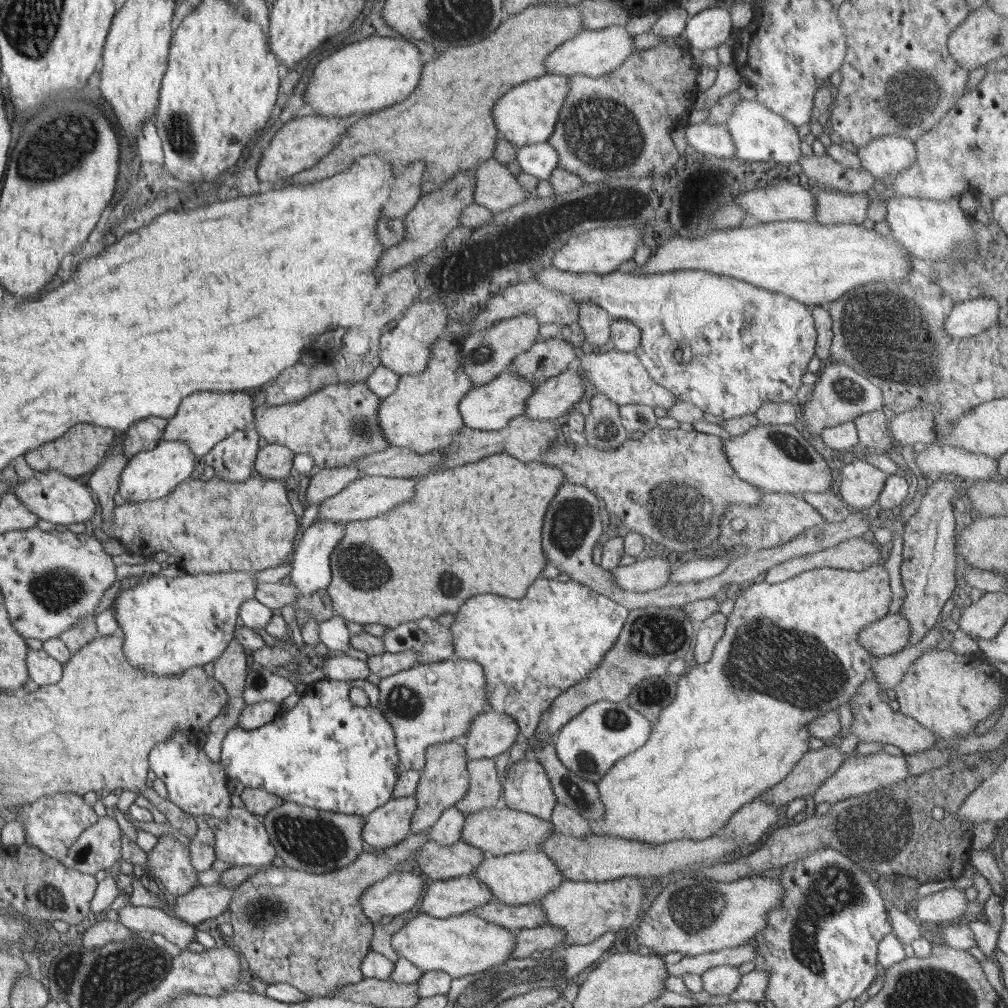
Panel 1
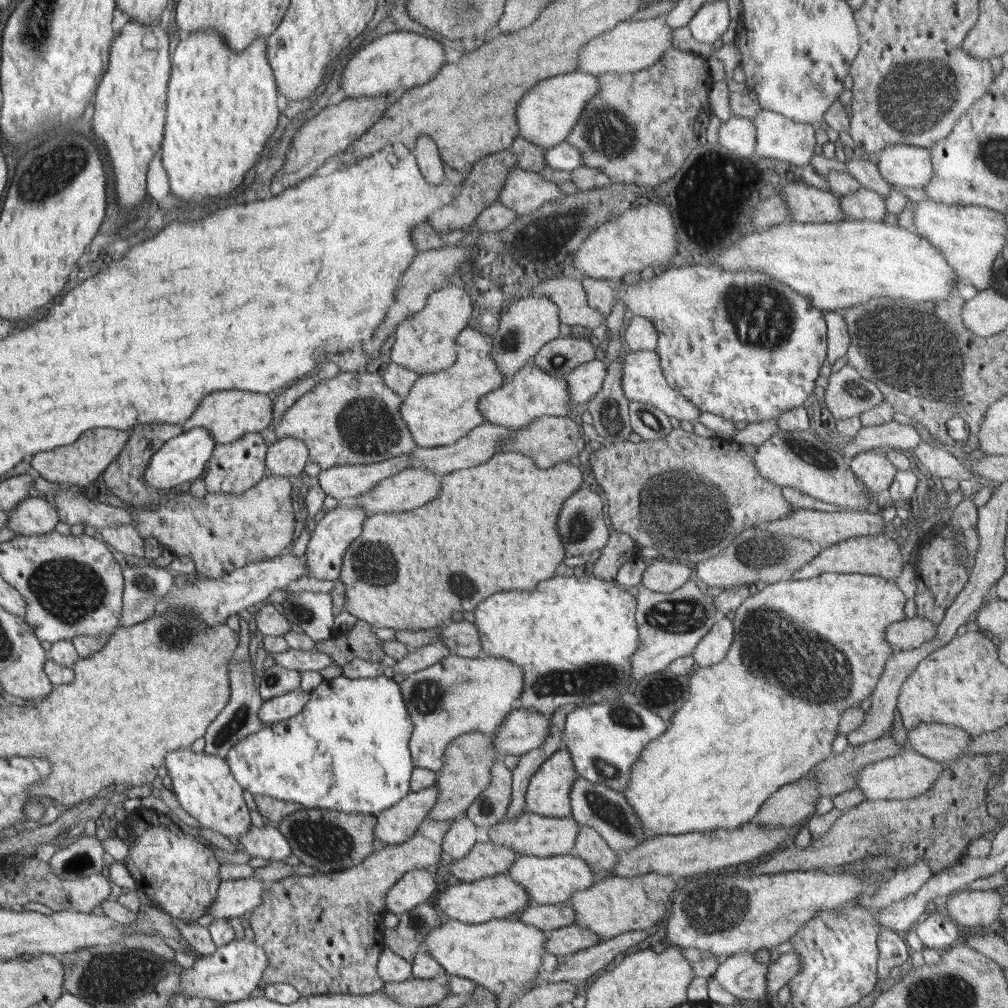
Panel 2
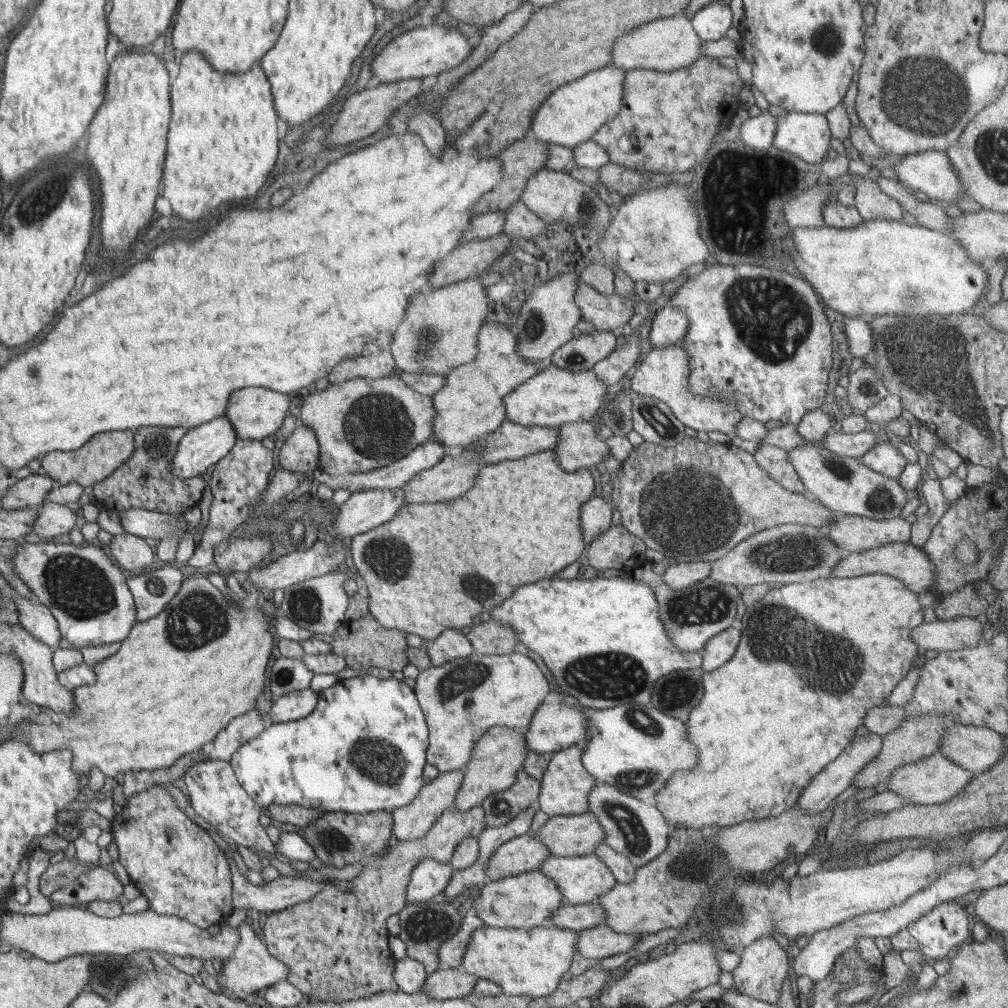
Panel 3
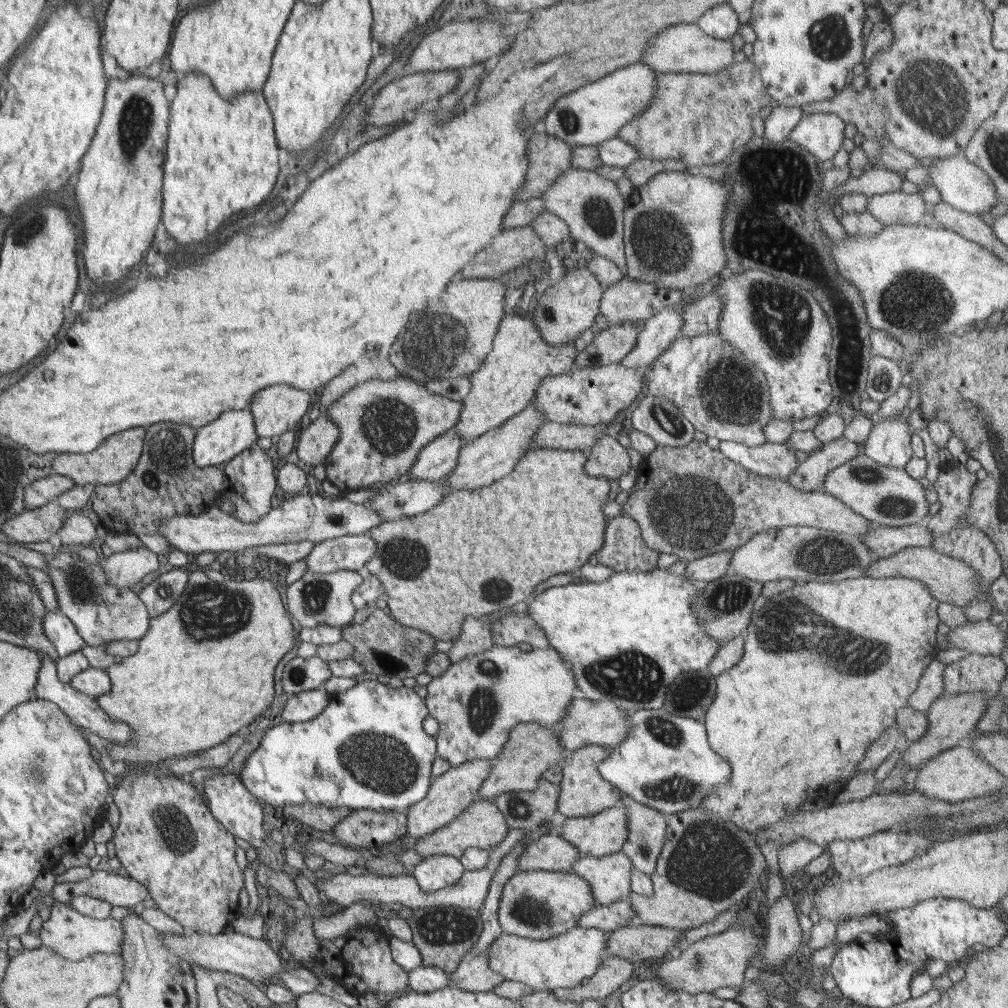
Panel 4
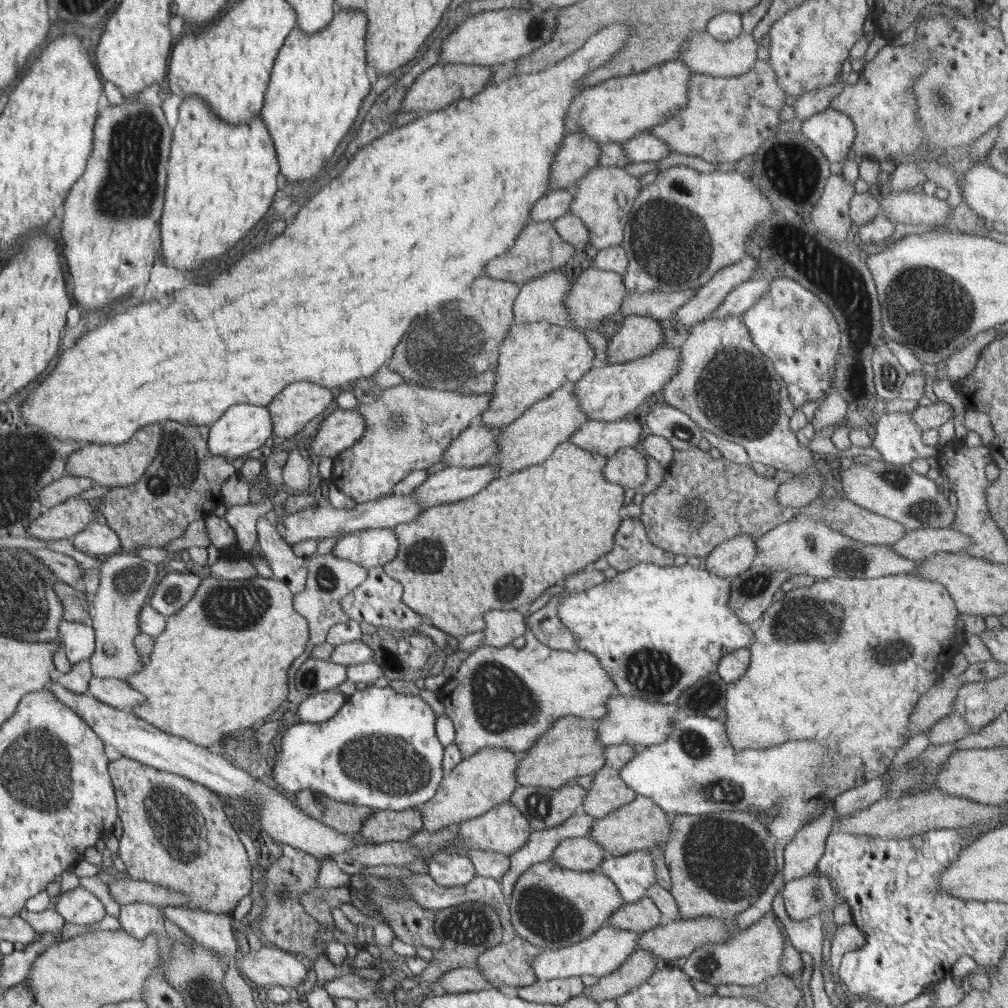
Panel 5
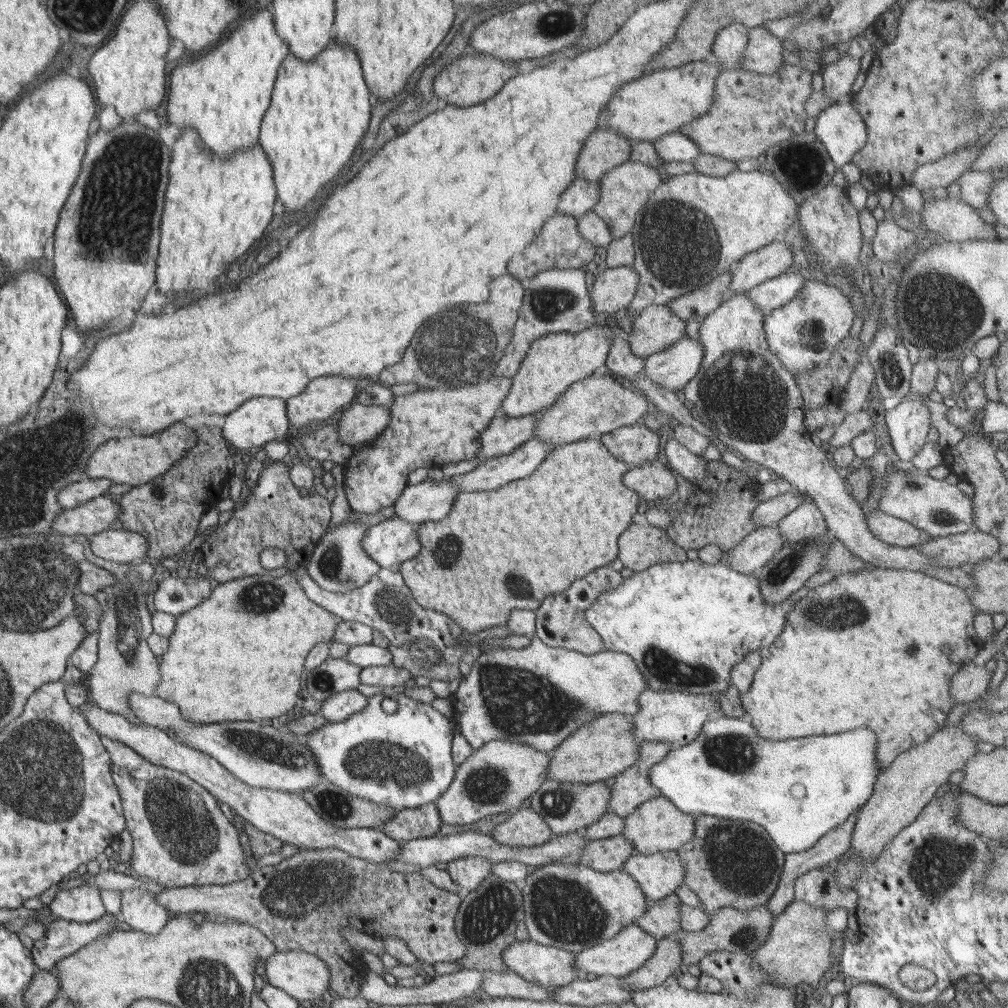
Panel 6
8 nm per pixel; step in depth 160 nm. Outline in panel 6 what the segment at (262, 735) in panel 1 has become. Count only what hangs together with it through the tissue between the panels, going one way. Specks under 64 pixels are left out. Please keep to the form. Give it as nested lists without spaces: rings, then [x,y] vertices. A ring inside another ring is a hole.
[[[392,687],[375,696],[366,697],[366,707],[342,722],[326,723],[321,728],[306,735],[307,743],[315,754],[323,780],[346,789],[348,793],[381,805],[388,805],[396,811],[416,808],[435,803],[438,797],[449,790],[457,772],[452,762],[452,724],[430,703],[420,703],[407,698],[404,693],[396,693]],[[390,698],[398,703],[396,712],[386,714],[382,701]]]

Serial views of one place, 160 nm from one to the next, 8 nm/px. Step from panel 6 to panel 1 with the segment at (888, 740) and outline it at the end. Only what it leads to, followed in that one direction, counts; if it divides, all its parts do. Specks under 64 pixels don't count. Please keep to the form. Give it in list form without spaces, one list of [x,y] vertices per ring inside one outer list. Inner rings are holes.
[[[885,564],[875,565],[862,571],[850,571],[845,569],[832,569],[825,567],[806,571],[794,578],[777,584],[766,582],[751,582],[741,587],[734,597],[734,610],[727,617],[726,629],[722,639],[718,641],[712,658],[696,667],[688,669],[680,676],[677,682],[677,692],[674,701],[664,707],[660,717],[653,723],[651,735],[648,740],[638,747],[632,754],[618,760],[612,765],[606,776],[596,782],[603,803],[605,814],[601,820],[590,821],[591,830],[600,830],[606,835],[622,837],[624,840],[638,840],[646,844],[664,844],[676,840],[705,840],[705,838],[718,834],[725,824],[745,804],[760,798],[767,790],[782,782],[790,771],[797,766],[798,761],[809,751],[808,741],[811,734],[807,726],[818,716],[826,715],[839,706],[850,702],[850,697],[856,695],[858,687],[865,681],[871,672],[876,656],[866,648],[860,646],[858,633],[866,629],[878,620],[882,620],[889,613],[892,602],[892,590],[890,589],[890,576]]]

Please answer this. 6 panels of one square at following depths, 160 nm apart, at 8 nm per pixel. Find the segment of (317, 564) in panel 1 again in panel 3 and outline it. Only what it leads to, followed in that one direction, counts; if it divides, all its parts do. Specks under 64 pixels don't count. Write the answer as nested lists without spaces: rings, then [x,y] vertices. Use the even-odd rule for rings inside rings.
[[[402,489],[356,491],[341,506],[338,506],[339,512],[336,513],[333,522],[336,538],[350,539],[385,522],[390,522],[403,507],[409,507],[409,505],[408,502],[405,504],[405,492]]]

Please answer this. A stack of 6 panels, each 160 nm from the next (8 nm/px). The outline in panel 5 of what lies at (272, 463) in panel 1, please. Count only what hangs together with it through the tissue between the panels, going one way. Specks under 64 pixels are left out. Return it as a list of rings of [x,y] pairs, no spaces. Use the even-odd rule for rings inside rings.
[[[335,407],[329,415],[325,416],[325,419],[313,434],[312,450],[318,456],[335,458],[339,452],[350,448],[363,438],[366,427],[366,419],[359,413],[356,407],[351,410]]]

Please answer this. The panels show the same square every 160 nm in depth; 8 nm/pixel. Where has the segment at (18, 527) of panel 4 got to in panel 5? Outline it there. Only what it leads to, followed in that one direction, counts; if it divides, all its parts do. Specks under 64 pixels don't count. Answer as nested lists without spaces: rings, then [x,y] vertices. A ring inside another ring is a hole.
[[[70,497],[62,504],[43,509],[41,516],[27,526],[27,532],[39,539],[53,542],[72,538],[95,521],[94,509],[82,497]]]

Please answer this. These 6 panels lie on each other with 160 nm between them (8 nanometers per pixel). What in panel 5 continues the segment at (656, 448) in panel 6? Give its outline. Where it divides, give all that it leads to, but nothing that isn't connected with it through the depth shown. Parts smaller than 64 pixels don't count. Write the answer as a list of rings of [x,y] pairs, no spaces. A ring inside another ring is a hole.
[[[634,417],[615,421],[589,420],[568,441],[604,456],[614,456],[621,448],[640,446],[646,429]]]

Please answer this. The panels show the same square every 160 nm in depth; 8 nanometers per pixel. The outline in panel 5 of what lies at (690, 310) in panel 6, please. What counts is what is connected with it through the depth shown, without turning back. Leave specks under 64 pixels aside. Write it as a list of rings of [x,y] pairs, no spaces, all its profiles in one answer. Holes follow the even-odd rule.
[[[697,289],[678,290],[676,292],[634,292],[627,290],[621,304],[621,312],[624,316],[640,315],[656,320],[668,319],[675,314],[681,306],[684,306],[697,293]]]

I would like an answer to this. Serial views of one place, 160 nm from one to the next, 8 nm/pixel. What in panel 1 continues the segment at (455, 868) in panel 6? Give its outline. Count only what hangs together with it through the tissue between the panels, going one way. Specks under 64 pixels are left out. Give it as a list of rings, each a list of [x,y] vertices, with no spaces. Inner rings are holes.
[[[401,869],[389,874],[386,878],[375,882],[370,888],[365,890],[361,896],[361,905],[366,916],[374,919],[374,922],[380,921],[383,916],[398,916],[402,913],[408,913],[414,909],[414,904],[422,898],[424,892],[424,880],[420,876],[414,876],[408,869]]]

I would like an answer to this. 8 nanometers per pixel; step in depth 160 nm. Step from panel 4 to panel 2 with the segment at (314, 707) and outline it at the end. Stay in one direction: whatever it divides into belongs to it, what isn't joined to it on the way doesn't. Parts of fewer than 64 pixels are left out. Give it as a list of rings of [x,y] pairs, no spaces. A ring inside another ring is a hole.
[[[301,688],[288,692],[288,694],[262,702],[258,717],[261,718],[263,726],[270,726],[278,721],[297,716],[302,712],[304,705],[309,702],[310,692]]]

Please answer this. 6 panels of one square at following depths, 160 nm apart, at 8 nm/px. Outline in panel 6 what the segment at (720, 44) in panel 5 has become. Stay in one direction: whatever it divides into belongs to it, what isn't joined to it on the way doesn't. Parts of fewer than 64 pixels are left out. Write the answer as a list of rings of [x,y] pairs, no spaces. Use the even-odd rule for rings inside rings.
[[[764,26],[750,28],[743,62],[738,68],[754,73],[774,73],[785,64],[782,50],[782,42]]]

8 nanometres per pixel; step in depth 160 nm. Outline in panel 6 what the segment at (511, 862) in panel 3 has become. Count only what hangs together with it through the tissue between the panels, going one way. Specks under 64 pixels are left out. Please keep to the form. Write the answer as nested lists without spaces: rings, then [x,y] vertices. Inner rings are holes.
[[[622,835],[605,839],[589,840],[581,856],[574,861],[597,871],[622,870],[624,863],[633,855],[634,846]]]

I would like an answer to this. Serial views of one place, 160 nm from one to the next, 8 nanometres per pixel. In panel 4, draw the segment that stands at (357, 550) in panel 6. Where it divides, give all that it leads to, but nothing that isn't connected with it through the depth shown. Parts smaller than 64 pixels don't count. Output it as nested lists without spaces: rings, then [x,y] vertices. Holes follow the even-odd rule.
[[[340,570],[330,574],[308,572],[286,590],[286,608],[302,629],[317,628],[321,625],[337,630],[345,628],[353,623],[356,608],[351,597],[363,581],[356,571]]]

